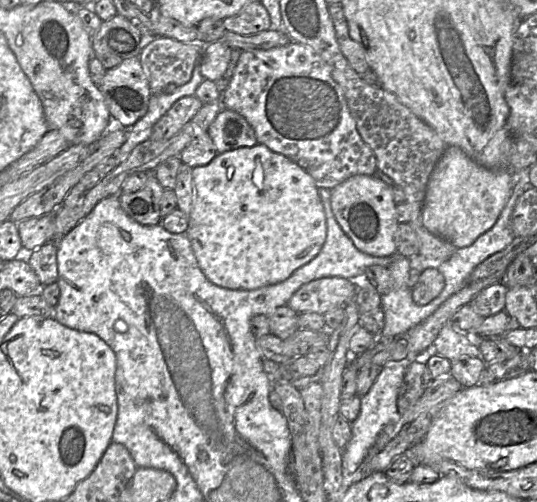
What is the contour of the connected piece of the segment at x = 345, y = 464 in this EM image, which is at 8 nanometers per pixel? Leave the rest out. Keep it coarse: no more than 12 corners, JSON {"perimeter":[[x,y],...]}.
{"perimeter":[[413,361],[387,362],[360,398],[342,450],[346,480],[383,428],[400,418],[398,393]]}

